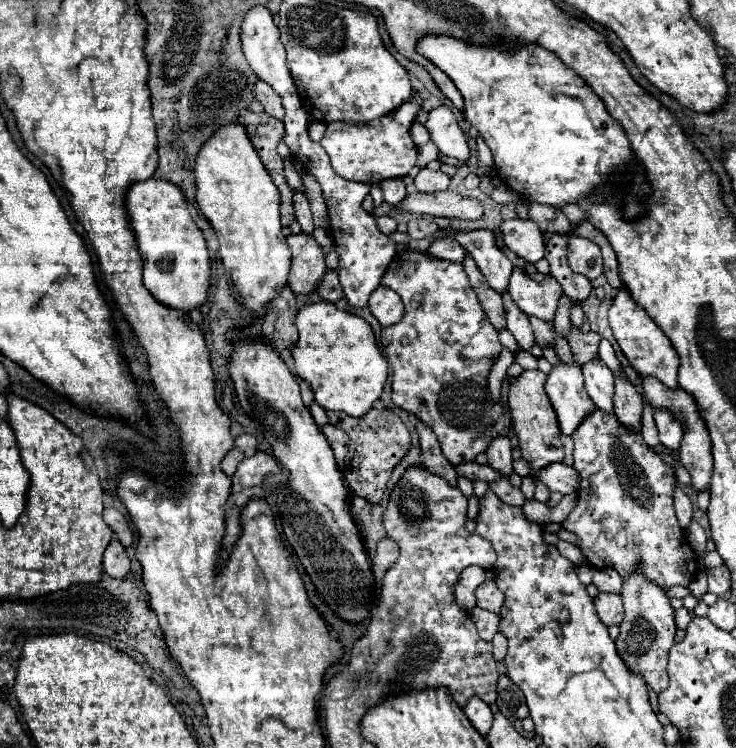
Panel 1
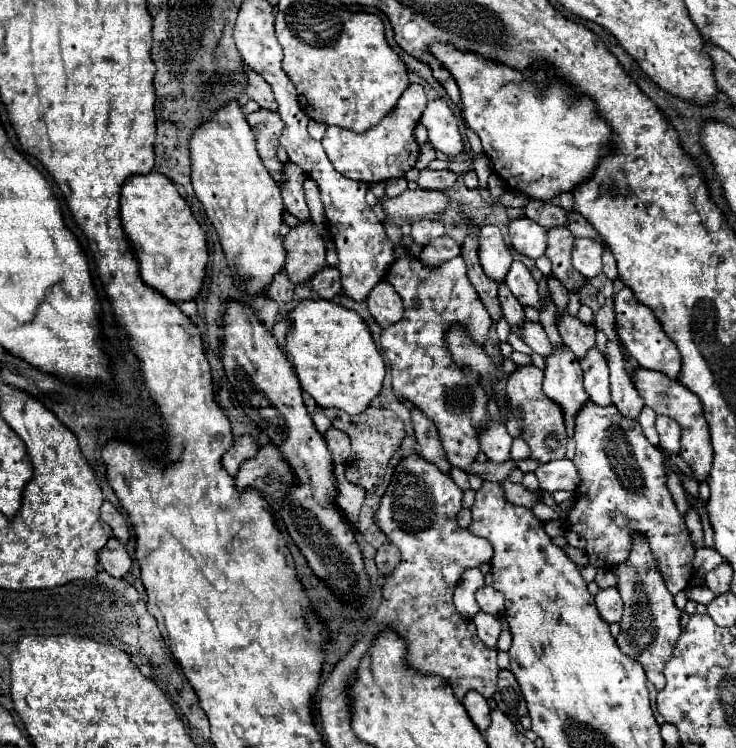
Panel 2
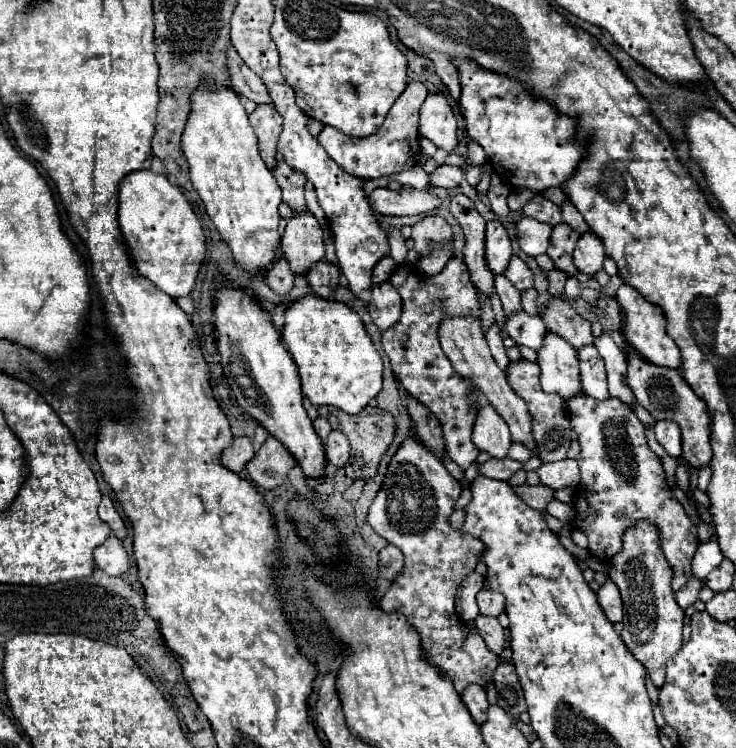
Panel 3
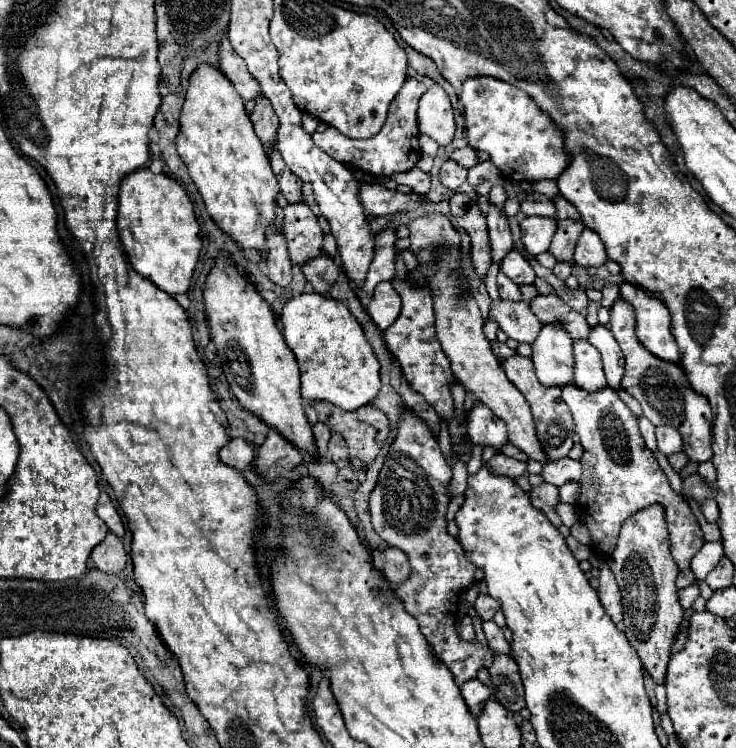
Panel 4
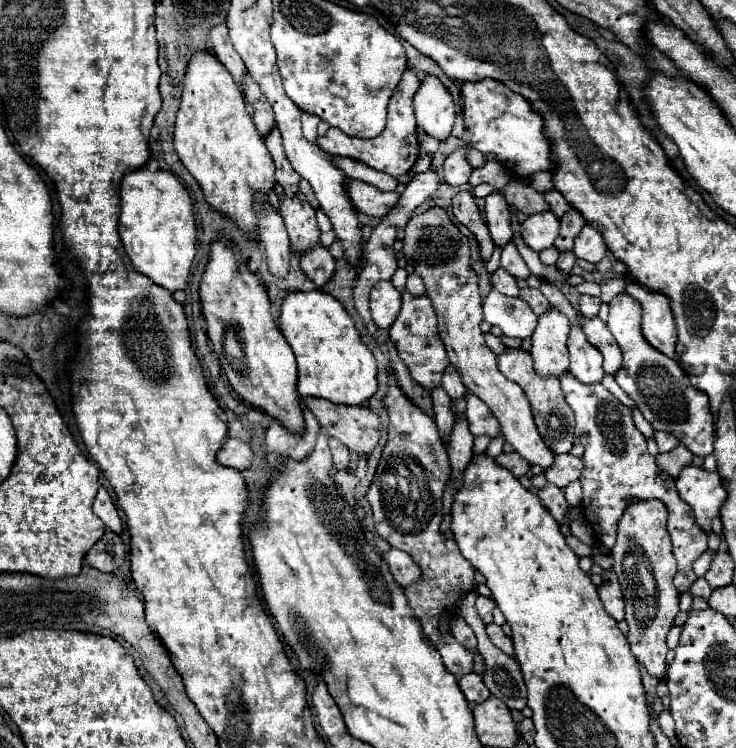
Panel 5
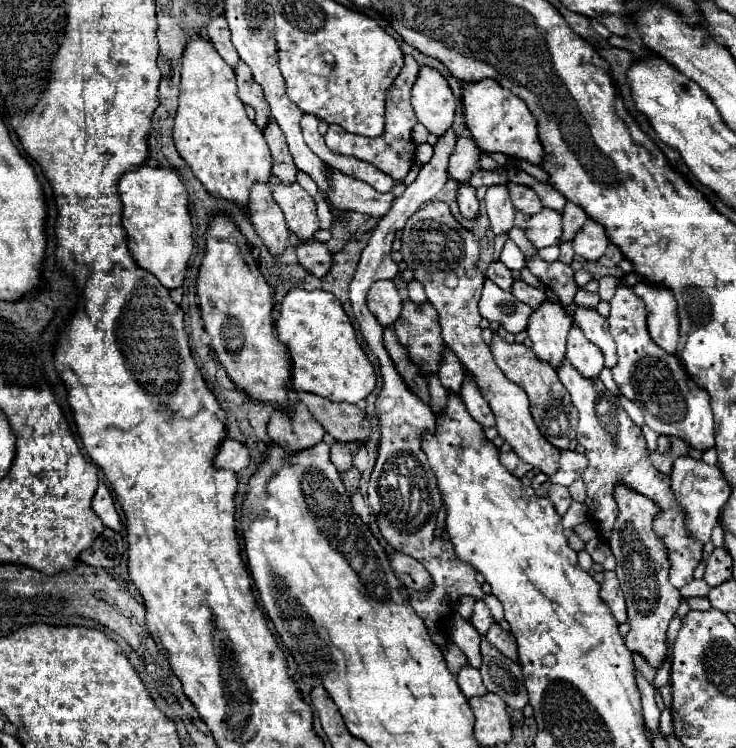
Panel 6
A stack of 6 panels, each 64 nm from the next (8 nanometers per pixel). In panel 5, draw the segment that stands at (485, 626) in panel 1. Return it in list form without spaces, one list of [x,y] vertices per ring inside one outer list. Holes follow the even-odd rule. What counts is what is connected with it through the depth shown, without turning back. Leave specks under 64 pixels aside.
[[[486,624],[486,634],[490,636],[490,640],[492,640],[492,644],[494,644],[496,648],[500,648],[500,650],[502,650],[504,654],[508,654],[508,656],[514,656],[512,640],[502,632],[500,626],[496,626],[496,624]]]

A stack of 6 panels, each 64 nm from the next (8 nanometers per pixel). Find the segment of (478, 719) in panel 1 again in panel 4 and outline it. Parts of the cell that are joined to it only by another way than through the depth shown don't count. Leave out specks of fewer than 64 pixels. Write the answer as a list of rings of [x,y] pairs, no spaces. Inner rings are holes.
[[[470,680],[462,686],[462,696],[470,708],[470,712],[474,716],[478,716],[486,704],[486,700],[490,698],[490,688],[484,686],[480,680]]]

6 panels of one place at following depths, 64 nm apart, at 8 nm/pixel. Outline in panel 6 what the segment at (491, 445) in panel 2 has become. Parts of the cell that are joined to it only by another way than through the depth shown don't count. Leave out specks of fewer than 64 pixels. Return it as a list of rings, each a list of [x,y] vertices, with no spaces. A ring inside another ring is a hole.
[[[466,374],[464,378],[464,384],[462,384],[462,390],[460,390],[460,398],[462,402],[466,404],[466,410],[468,414],[482,426],[482,428],[490,428],[494,426],[494,414],[488,406],[488,402],[482,398],[480,390],[476,390],[478,386],[474,384],[474,380],[470,380],[470,374]]]

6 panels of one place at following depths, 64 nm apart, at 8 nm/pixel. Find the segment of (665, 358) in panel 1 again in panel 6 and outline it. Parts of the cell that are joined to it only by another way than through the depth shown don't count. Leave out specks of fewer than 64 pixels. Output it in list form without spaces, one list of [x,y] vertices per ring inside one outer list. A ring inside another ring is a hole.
[[[646,282],[632,286],[632,292],[646,304],[646,326],[650,338],[668,354],[676,352],[678,344],[678,314],[676,300],[668,288],[656,288]]]

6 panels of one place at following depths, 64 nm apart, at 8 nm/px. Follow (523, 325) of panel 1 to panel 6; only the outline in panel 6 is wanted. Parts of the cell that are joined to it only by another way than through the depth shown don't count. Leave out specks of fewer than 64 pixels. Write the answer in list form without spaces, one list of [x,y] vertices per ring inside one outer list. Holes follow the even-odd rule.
[[[492,262],[488,268],[488,280],[492,280],[498,288],[512,292],[512,272],[502,262]]]

